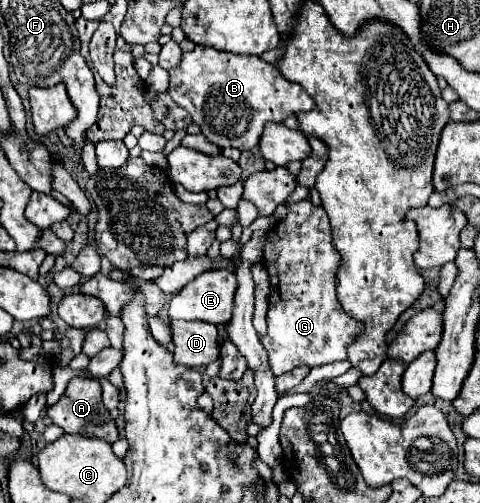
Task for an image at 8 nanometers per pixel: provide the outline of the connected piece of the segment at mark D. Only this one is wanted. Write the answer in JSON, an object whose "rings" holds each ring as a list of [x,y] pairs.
{"rings":[[[172,321],[172,341],[176,345],[174,349],[174,361],[186,367],[202,367],[220,357],[220,343],[218,343],[218,327],[208,325],[206,321]]]}

